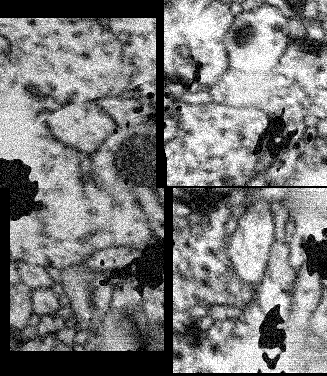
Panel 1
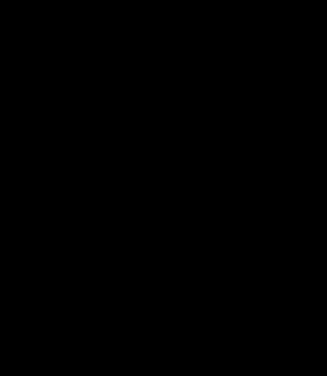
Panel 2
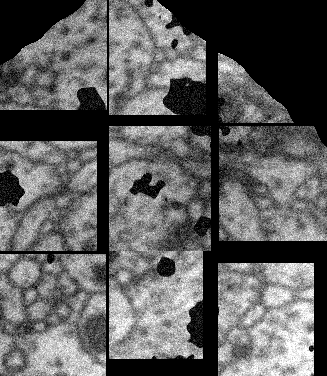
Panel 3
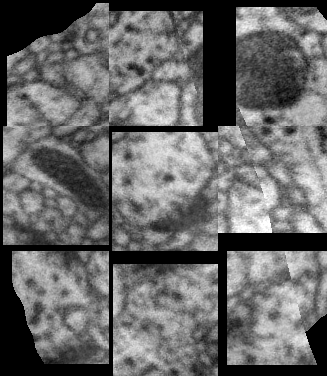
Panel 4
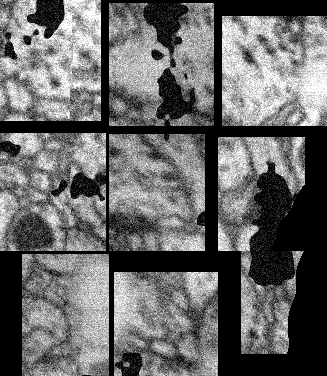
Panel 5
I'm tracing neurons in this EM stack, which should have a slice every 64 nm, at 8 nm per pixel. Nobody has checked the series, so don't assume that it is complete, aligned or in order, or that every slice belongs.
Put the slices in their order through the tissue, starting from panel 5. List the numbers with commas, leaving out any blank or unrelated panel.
5, 3, 1, 4

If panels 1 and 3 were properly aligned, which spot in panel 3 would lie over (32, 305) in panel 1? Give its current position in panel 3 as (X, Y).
(17, 287)

